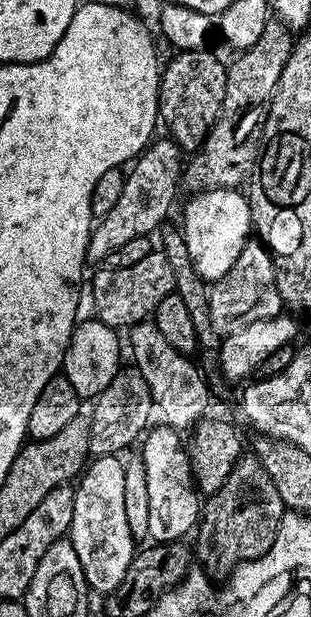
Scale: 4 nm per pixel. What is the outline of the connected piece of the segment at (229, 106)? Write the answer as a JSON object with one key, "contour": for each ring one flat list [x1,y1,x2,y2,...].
{"contour":[[269,20,266,24,266,28,262,28,262,37,259,38,256,43,250,44,250,48,239,51,239,53,235,55,236,59,234,59,232,63,230,61,227,63,226,69,228,71,228,75,226,76,226,96,222,96,222,108,218,112,218,120,214,120,214,124,210,128,210,132,206,136,206,140,201,144,200,149,195,151,195,153,189,157,192,158,189,162,187,159,186,165,182,170,182,182,185,187,187,185,189,186,189,191,199,192,201,190,227,190,229,188,236,188,241,185,239,182,242,181,243,178,251,172,251,170,253,173,254,167,258,162,258,135,261,133,264,125,264,118,268,115,268,101,272,99,272,94,276,91,278,76,282,76,282,68,286,68,286,60,292,51,293,41,293,35,290,33,287,26,283,26,281,22]]}

